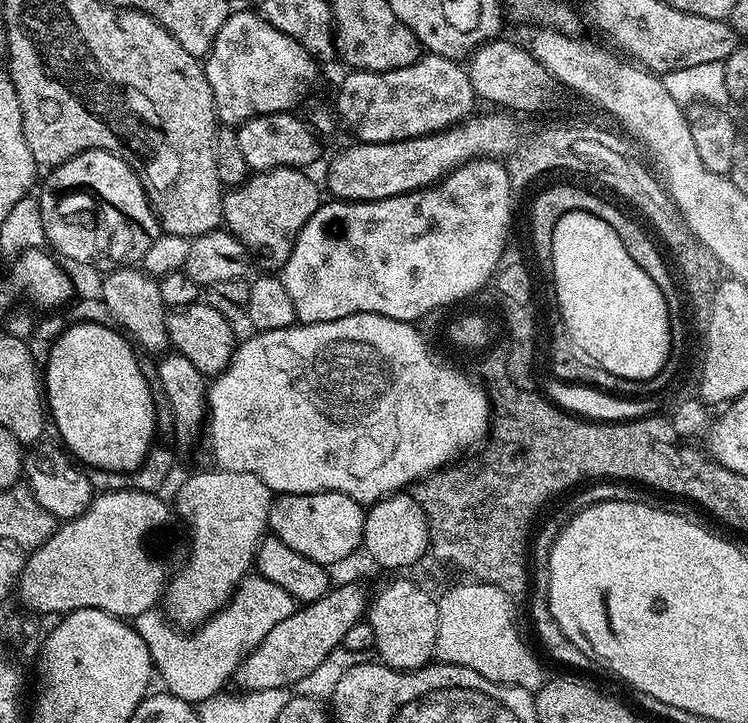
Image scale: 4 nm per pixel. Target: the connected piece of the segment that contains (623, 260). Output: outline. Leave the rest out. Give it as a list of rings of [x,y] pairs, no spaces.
[[[589,212],[562,214],[554,226],[550,261],[552,260],[552,284],[556,287],[555,307],[560,309],[564,328],[572,344],[589,361],[619,378],[652,380],[666,368],[672,350],[671,326],[668,306],[662,290],[654,286],[650,274],[622,246],[622,238],[614,234],[602,218]]]

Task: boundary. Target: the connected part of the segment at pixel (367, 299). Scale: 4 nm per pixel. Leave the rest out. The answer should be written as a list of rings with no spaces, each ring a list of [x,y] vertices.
[[[485,158],[471,160],[458,166],[440,183],[432,185],[431,188],[421,188],[418,192],[407,192],[398,194],[394,198],[382,198],[367,202],[333,199],[331,202],[321,203],[319,210],[306,222],[306,226],[302,226],[302,230],[294,242],[294,250],[282,269],[286,294],[290,294],[290,302],[294,302],[294,314],[297,321],[302,324],[334,322],[338,318],[346,318],[355,312],[369,312],[370,314],[382,314],[386,318],[394,320],[420,322],[427,312],[432,312],[435,308],[444,308],[447,304],[456,304],[459,300],[474,295],[483,284],[485,287],[491,281],[493,272],[499,264],[499,258],[509,243],[508,227],[512,224],[512,199],[514,199],[514,193],[511,190],[511,182],[505,165],[499,159]]]

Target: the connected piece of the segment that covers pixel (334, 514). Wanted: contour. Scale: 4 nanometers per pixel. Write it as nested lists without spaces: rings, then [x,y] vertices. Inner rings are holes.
[[[315,492],[314,494],[280,494],[270,506],[268,526],[290,550],[325,566],[352,556],[364,542],[365,505],[341,492]]]

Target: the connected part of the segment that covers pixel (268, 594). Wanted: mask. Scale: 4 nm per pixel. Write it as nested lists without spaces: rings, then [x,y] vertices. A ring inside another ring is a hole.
[[[249,574],[219,612],[212,613],[203,624],[184,630],[188,632],[179,632],[176,629],[179,627],[169,622],[160,610],[138,614],[134,617],[134,627],[150,650],[155,675],[164,679],[166,691],[190,705],[199,706],[235,677],[245,656],[259,646],[262,638],[266,638],[282,618],[290,618],[293,610],[293,598],[282,586],[274,586],[274,582],[259,574]]]

